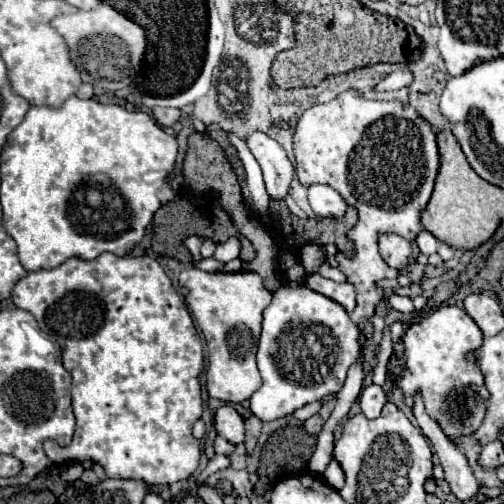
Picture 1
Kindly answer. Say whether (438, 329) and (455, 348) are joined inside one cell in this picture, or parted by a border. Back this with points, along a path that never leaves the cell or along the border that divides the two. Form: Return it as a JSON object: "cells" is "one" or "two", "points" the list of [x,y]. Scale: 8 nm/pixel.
{"cells":"one","points":[[450,339]]}

